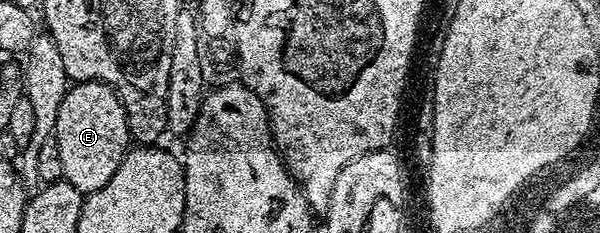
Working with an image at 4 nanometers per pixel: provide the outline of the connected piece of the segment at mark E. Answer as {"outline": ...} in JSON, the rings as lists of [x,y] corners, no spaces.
{"outline":[[[99,81],[72,84],[57,113],[54,138],[57,147],[61,147],[63,180],[77,187],[77,191],[84,195],[105,187],[105,183],[113,179],[113,171],[117,171],[129,148],[123,102],[111,86]]]}

